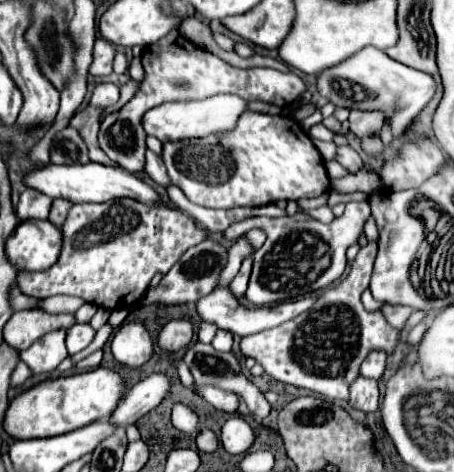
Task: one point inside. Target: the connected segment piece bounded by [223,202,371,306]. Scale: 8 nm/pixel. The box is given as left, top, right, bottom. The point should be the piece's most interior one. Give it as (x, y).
(301, 255)

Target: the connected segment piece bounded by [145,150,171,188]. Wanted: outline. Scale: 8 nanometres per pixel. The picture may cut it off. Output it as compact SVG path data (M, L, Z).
M147 150L147 164L145 164L145 172L149 174L149 178L163 186L163 188L169 188L171 186L171 180L169 180L169 174L167 174L167 168L163 164L163 160L159 156L155 156L151 150Z

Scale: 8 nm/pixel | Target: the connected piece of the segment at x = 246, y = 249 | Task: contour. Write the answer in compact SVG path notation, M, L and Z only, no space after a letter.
M239 238L237 242L233 242L233 246L229 248L229 258L227 258L227 266L223 268L223 274L219 274L219 286L215 288L227 288L231 284L231 278L235 278L235 274L239 272L239 266L243 262L245 256L249 256L253 252L253 248L249 246L247 238Z

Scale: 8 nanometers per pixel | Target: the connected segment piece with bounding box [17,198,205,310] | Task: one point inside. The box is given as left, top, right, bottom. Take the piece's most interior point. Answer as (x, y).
(111, 250)

